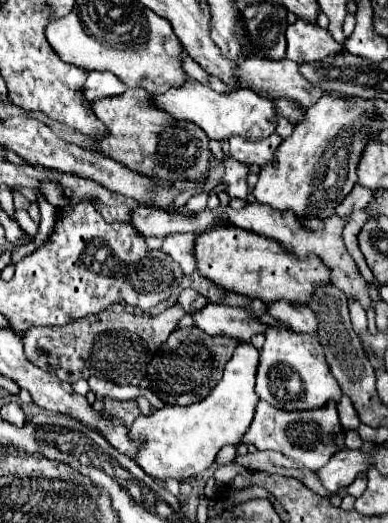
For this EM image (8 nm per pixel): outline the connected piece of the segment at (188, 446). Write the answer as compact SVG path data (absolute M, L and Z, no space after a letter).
M239 343L233 359L227 361L221 381L203 399L187 407L165 405L149 417L139 415L131 427L131 439L145 439L139 447L135 463L153 479L187 481L207 471L223 445L239 445L241 437L253 421L259 397L255 393L255 373L259 365L259 351L253 343Z

